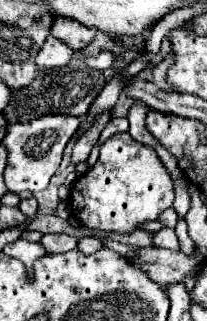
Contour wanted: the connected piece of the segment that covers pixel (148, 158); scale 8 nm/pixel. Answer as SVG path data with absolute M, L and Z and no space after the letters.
M129 132L113 134L101 144L99 160L69 190L71 214L89 230L115 232L119 236L139 230L143 222L157 220L173 204L173 182L157 152L133 140Z

